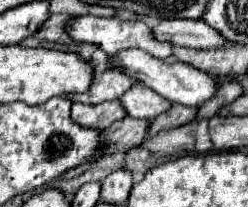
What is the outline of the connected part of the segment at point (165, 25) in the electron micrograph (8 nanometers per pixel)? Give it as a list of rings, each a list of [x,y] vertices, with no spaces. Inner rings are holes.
[[[163,19],[153,29],[153,33],[159,41],[169,41],[173,45],[185,45],[191,49],[215,49],[215,47],[231,45],[229,39],[219,35],[219,31],[215,31],[203,19],[199,19],[199,21]]]

